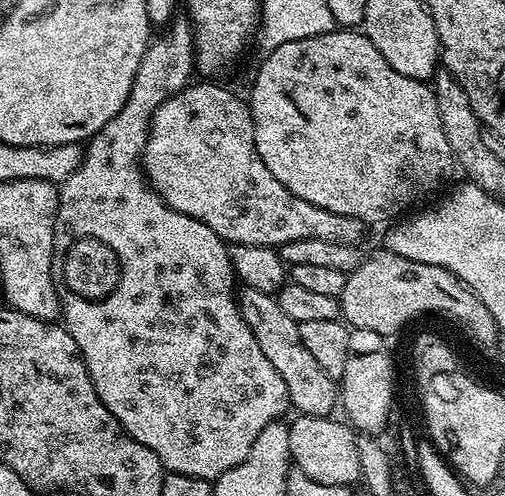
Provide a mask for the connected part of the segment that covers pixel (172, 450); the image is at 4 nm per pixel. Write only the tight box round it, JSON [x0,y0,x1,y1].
[52,16,290,480]

